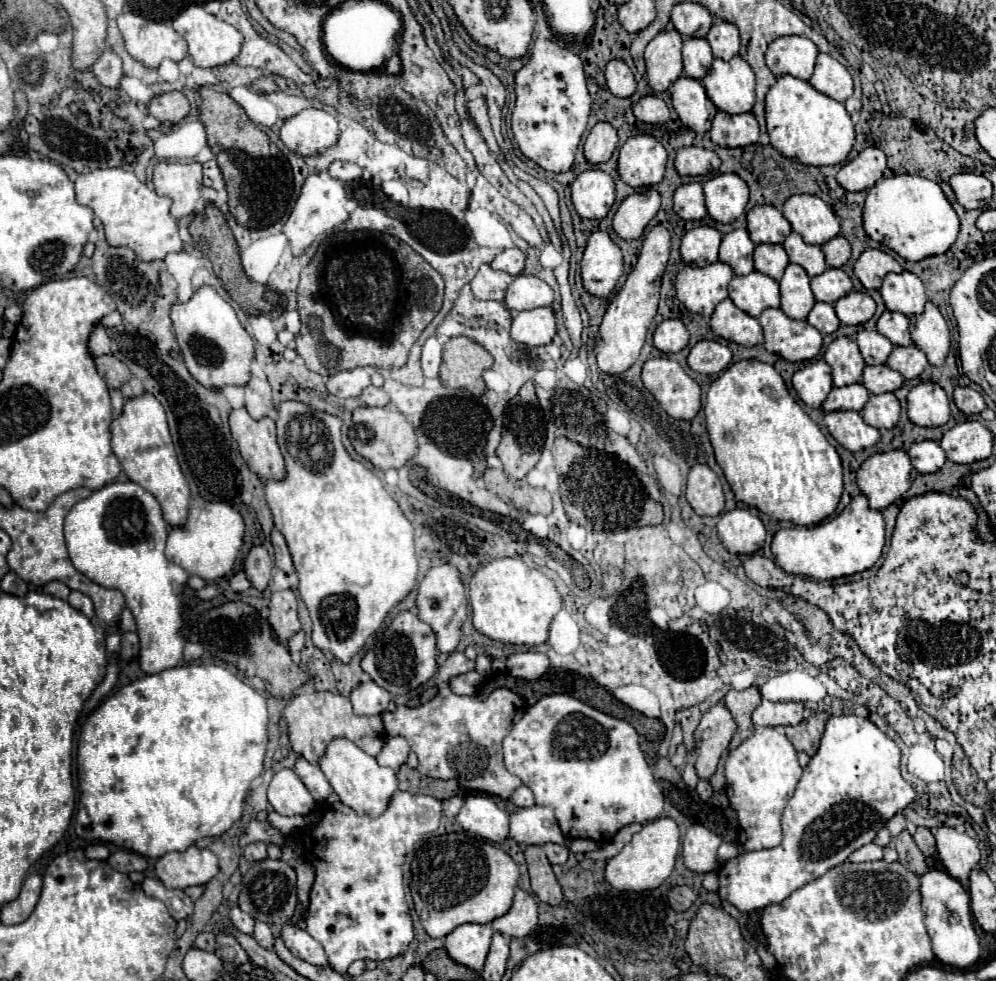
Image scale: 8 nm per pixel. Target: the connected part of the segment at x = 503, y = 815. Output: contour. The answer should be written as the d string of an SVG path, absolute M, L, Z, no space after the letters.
M487 794L467 796L463 808L457 814L457 822L467 832L491 842L501 844L509 836L509 814L501 810Z

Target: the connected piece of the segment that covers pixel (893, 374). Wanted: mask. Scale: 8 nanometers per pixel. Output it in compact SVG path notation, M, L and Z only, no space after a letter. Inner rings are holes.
M887 364L879 366L867 366L863 370L863 384L869 392L881 394L881 392L895 392L903 384L903 376L897 370L891 370Z

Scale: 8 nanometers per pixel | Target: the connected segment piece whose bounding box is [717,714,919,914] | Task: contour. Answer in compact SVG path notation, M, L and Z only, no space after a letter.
M831 716L827 720L821 744L811 762L803 768L803 776L797 784L793 798L787 802L783 812L783 842L771 850L745 852L725 862L719 876L721 900L733 904L741 912L753 912L769 904L783 902L791 892L821 878L829 868L843 864L851 852L873 842L877 832L893 818L903 812L919 798L915 786L901 776L901 750L883 730L879 730L869 718L863 716Z

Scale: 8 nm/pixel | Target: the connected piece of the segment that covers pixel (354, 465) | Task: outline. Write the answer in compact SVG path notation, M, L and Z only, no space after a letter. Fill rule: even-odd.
M297 400L281 402L279 408L277 408L277 442L279 442L281 454L285 458L287 472L285 472L285 478L281 478L281 480L265 480L265 500L267 500L267 506L273 514L275 528L285 536L289 552L293 556L293 564L295 564L295 570L297 570L297 576L299 576L299 588L297 590L299 590L299 594L301 594L301 598L303 598L303 602L305 602L305 606L311 614L311 620L313 620L313 642L315 642L315 646L321 648L323 652L329 650L341 662L349 662L351 656L357 654L365 646L365 640L375 630L379 630L385 616L413 590L415 578L417 578L417 554L415 554L415 546L413 546L413 526L411 526L411 522L405 518L405 514L401 512L395 498L383 488L381 480L367 466L363 466L361 462L353 460L349 456L349 452L345 450L345 446L341 442L341 426L343 426L341 418L337 418L333 414L327 414L323 410L315 410L309 404L303 404L303 402L297 402Z

